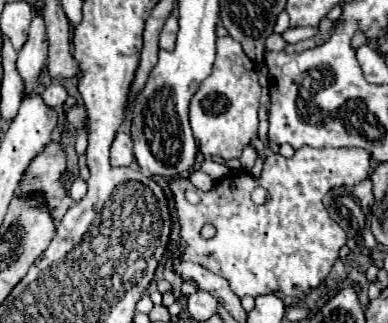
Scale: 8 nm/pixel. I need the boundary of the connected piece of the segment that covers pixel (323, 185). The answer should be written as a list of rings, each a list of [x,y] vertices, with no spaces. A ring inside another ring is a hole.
[[[299,148],[299,150],[295,150],[295,154],[293,154],[291,158],[285,158],[285,156],[281,156],[281,154],[269,154],[269,156],[265,158],[265,166],[263,166],[263,172],[261,172],[259,178],[251,176],[251,172],[247,172],[247,170],[231,170],[225,178],[217,180],[209,192],[197,190],[197,188],[195,188],[187,178],[183,178],[183,176],[181,176],[181,178],[171,178],[171,180],[169,180],[169,190],[171,190],[173,200],[175,200],[175,210],[177,210],[179,224],[181,224],[181,238],[183,238],[183,242],[185,242],[183,248],[181,248],[181,256],[179,256],[179,258],[181,258],[181,260],[195,262],[195,264],[201,264],[203,268],[211,270],[213,274],[225,278],[225,280],[229,282],[231,290],[233,290],[239,298],[243,298],[243,296],[271,294],[271,292],[281,292],[281,294],[287,294],[287,296],[303,296],[303,294],[307,294],[311,288],[317,288],[317,286],[327,278],[331,266],[333,266],[335,260],[339,258],[339,248],[347,242],[347,234],[343,232],[343,228],[341,228],[339,224],[335,224],[335,222],[329,218],[329,214],[327,214],[327,210],[325,210],[323,202],[321,202],[323,196],[325,196],[331,188],[335,188],[335,186],[357,184],[357,182],[365,180],[367,176],[369,176],[369,154],[367,154],[365,150],[361,150],[361,148],[337,148],[337,150],[335,150],[335,148],[323,148],[323,150],[317,150],[317,148]],[[257,186],[263,186],[263,188],[267,190],[267,194],[269,194],[269,200],[267,200],[265,204],[255,204],[255,202],[251,200],[251,192],[253,192],[253,188],[257,188]],[[189,190],[193,190],[193,192],[199,196],[199,202],[197,202],[197,204],[191,204],[191,202],[187,200],[185,194],[187,194]],[[205,224],[215,226],[215,236],[213,236],[213,238],[203,238],[203,236],[201,236],[201,228],[203,228]]]

